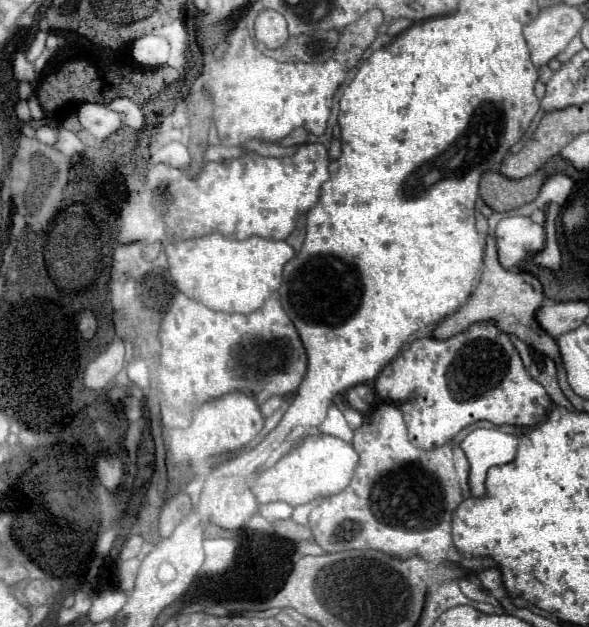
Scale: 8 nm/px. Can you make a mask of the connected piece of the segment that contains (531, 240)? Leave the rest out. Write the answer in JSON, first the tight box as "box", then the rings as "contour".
{"box":[496,216,544,268],"contour":[[[506,216],[496,226],[498,258],[504,268],[512,268],[530,252],[544,246],[544,228],[528,216]]]}

